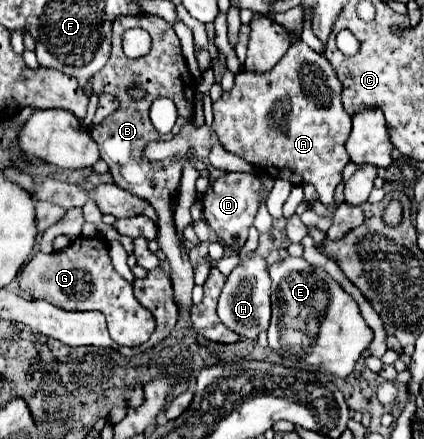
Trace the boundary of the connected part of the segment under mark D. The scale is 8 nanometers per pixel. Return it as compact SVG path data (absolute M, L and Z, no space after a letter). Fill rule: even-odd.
M226 173L210 185L208 193L204 193L204 199L202 199L204 217L208 225L218 233L222 243L238 245L238 247L242 239L246 243L248 227L254 223L254 215L258 211L260 189L262 189L260 179L254 173Z

